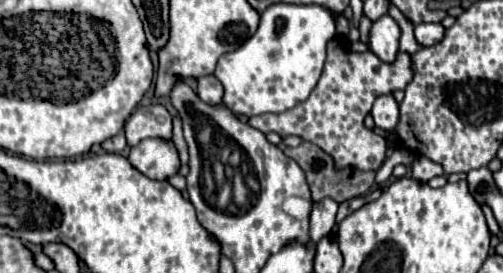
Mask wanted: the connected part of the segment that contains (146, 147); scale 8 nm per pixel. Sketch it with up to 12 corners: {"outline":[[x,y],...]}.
{"outline":[[143,139],[131,147],[129,163],[155,181],[181,167],[169,139]]}

